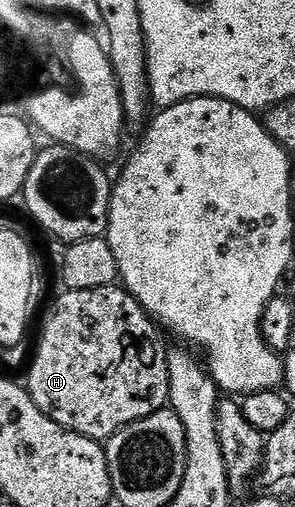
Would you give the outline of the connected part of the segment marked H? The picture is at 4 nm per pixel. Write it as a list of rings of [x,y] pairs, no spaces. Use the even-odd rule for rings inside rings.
[[[117,283],[95,287],[91,291],[70,289],[62,294],[45,313],[37,354],[34,357],[32,354],[27,369],[29,396],[39,411],[73,433],[104,442],[123,427],[166,408],[169,400],[169,353],[161,342],[162,330],[144,307]]]

